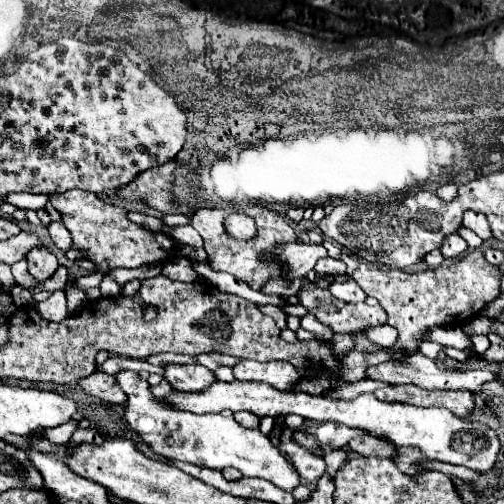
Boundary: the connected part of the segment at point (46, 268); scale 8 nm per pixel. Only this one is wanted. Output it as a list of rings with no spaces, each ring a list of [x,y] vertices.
[[[49,249],[29,251],[27,261],[29,261],[29,273],[37,283],[45,283],[47,279],[51,279],[53,273],[57,271],[57,267],[59,267],[55,255]]]

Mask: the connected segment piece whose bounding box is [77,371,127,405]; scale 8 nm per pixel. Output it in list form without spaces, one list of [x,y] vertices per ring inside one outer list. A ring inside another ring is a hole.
[[[95,371],[89,377],[83,377],[77,381],[77,385],[93,397],[99,397],[105,403],[111,405],[123,405],[127,401],[125,393],[119,389],[119,385],[115,385],[115,377],[107,375],[103,371]]]

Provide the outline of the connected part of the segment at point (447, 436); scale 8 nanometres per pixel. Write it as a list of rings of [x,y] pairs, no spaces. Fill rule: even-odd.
[[[215,381],[211,387],[199,391],[199,393],[181,393],[173,391],[167,397],[159,399],[165,405],[171,405],[173,409],[183,409],[191,413],[215,413],[215,411],[251,411],[259,417],[271,415],[289,415],[297,413],[307,421],[335,421],[343,423],[347,427],[359,427],[369,431],[375,437],[385,435],[395,445],[413,445],[419,447],[429,459],[437,459],[451,465],[465,465],[465,467],[479,471],[490,471],[497,461],[497,455],[501,448],[500,440],[496,432],[488,426],[465,419],[457,419],[447,409],[423,409],[415,405],[405,403],[383,403],[375,399],[375,395],[361,393],[359,397],[351,401],[343,399],[329,399],[329,397],[317,397],[307,393],[279,393],[277,389],[271,389],[271,385],[259,385],[259,383],[247,383],[247,381]]]

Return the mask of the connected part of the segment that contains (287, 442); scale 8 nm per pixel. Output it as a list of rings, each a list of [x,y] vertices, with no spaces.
[[[283,425],[283,433],[280,436],[280,451],[289,457],[289,461],[293,463],[293,467],[299,471],[299,475],[305,481],[313,483],[313,481],[321,479],[325,473],[323,458],[303,449],[295,442],[293,435],[294,433],[287,433],[287,425]]]

